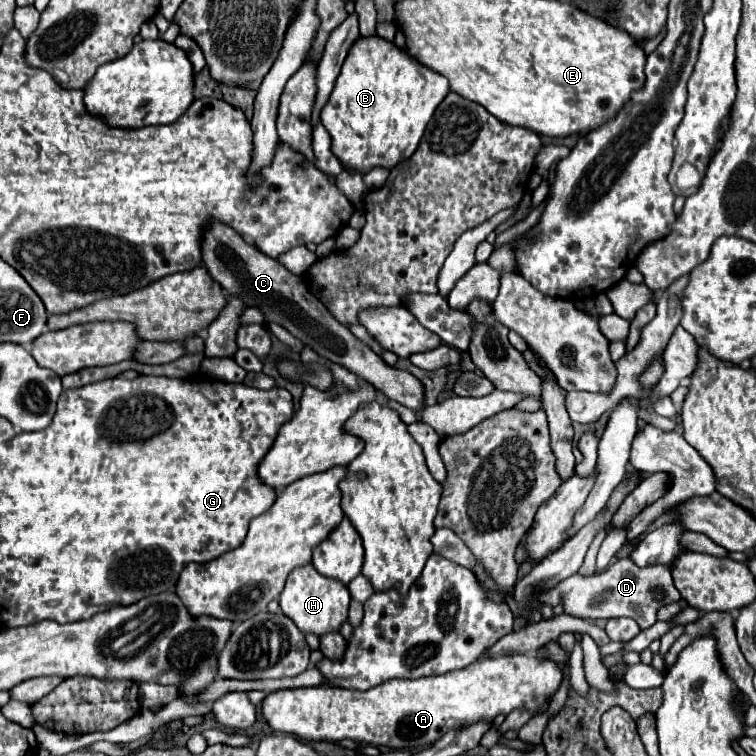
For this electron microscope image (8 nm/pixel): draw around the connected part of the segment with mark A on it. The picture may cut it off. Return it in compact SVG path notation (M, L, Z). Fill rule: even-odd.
M498 655L498 657L486 657L486 659L478 659L476 663L460 669L460 671L450 671L450 673L444 673L444 675L434 675L434 677L422 677L422 679L392 679L392 681L386 681L384 685L378 685L378 687L372 687L368 691L354 691L354 689L328 689L328 687L310 687L310 689L284 689L284 691L276 691L276 693L270 693L264 701L262 701L262 715L264 719L268 721L268 725L272 727L272 731L276 733L288 733L288 735L294 735L298 739L304 739L304 741L342 741L342 739L352 739L352 741L358 741L358 743L370 743L370 745L388 745L388 747L394 747L394 749L420 749L422 745L432 745L436 743L444 733L448 733L448 725L446 721L452 717L456 721L480 721L480 719L486 719L486 721L492 721L496 715L500 713L510 713L514 709L520 709L520 707L526 707L530 709L532 713L536 713L538 707L542 707L542 703L546 701L546 697L554 695L558 691L562 683L562 665L554 663L554 661L540 661L532 655Z

